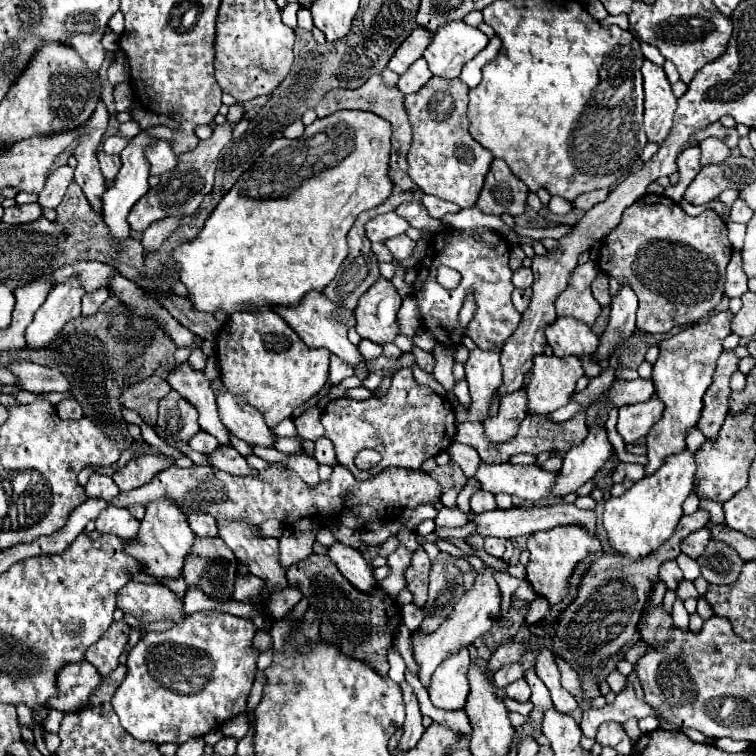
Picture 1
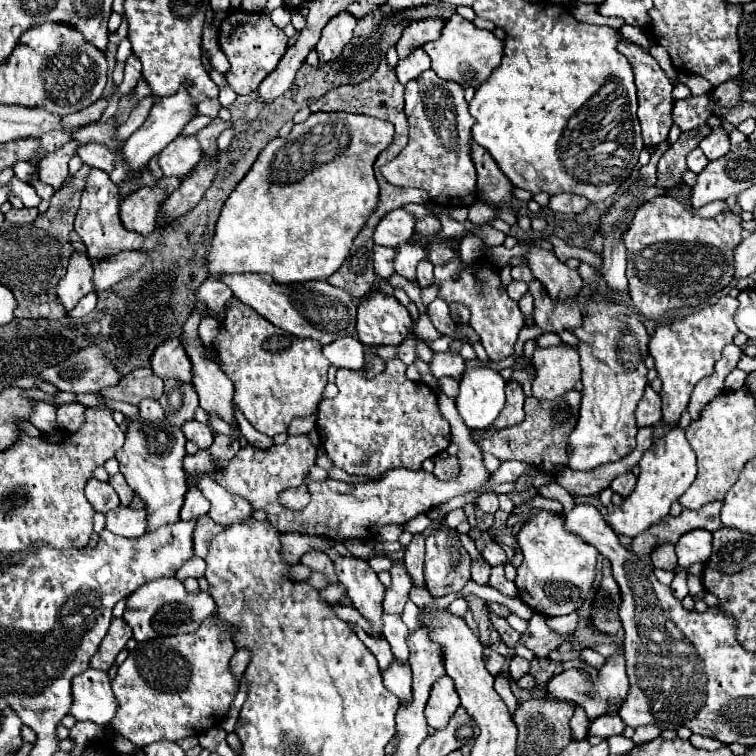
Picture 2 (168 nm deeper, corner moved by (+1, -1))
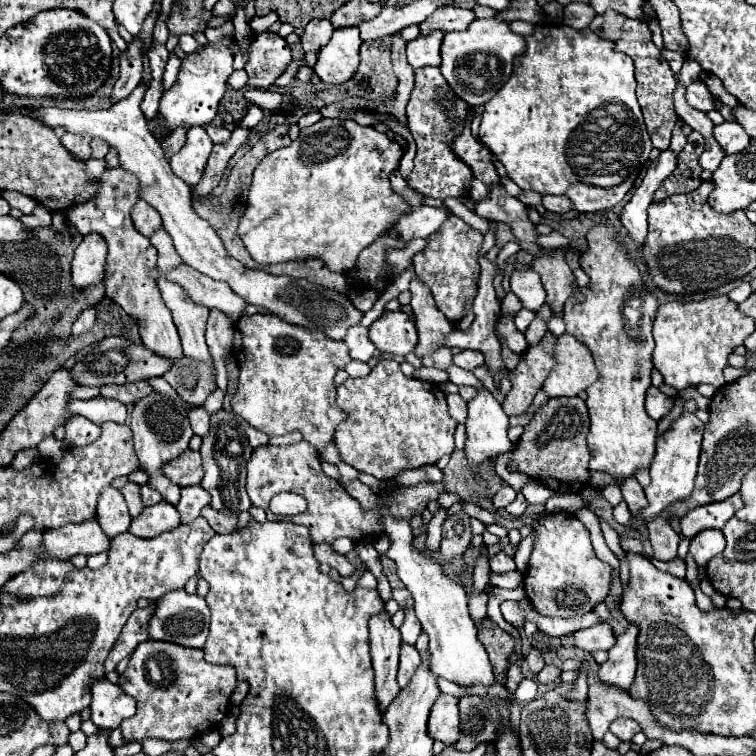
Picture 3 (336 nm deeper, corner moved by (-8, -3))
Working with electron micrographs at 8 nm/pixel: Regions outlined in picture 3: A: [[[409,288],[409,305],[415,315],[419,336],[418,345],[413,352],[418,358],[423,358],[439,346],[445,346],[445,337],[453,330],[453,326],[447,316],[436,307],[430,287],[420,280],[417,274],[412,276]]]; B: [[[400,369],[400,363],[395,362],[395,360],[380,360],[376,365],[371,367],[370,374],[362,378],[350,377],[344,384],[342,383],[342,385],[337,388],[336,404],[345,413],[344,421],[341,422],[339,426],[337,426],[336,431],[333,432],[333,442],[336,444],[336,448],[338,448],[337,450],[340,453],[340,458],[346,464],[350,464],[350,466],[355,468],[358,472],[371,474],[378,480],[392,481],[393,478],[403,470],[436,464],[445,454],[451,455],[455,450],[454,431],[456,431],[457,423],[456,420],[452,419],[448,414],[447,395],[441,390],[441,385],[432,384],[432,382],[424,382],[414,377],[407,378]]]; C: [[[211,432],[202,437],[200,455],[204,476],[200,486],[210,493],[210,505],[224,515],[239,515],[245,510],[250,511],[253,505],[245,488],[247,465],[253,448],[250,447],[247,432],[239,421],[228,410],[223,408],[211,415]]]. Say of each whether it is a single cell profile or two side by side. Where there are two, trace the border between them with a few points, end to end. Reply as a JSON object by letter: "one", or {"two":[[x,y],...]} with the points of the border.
{"A":"one","B":"one","C":"one"}

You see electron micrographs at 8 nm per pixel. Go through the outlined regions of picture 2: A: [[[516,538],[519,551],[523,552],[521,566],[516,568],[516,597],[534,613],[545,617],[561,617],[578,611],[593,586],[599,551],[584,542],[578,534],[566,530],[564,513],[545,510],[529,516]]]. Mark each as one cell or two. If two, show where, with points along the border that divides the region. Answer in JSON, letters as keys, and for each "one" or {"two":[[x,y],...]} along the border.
{"A":"one"}

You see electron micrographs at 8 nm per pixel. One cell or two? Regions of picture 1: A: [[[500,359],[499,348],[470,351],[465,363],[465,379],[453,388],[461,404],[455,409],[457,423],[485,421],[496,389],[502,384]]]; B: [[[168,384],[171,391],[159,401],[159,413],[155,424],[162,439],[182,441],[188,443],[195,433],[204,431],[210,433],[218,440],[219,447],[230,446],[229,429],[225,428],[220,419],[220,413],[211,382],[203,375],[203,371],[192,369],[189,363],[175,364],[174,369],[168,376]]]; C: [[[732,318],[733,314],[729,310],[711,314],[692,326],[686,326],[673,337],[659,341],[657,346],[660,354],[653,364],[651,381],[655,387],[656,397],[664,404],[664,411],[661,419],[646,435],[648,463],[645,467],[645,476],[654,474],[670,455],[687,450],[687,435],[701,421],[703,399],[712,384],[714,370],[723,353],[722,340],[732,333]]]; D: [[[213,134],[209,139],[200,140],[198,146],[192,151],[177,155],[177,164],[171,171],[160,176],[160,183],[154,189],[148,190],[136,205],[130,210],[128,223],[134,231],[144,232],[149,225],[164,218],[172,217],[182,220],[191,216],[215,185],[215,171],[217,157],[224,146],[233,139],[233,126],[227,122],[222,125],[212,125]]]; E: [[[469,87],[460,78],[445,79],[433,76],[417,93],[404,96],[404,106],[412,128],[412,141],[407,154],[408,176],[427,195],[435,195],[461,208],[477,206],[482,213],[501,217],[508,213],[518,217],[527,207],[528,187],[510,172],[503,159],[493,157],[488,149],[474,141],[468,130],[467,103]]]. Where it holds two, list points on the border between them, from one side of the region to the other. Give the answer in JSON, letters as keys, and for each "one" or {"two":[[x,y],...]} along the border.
{"A":{"two":[[465,378],[471,400],[467,407],[461,406]]},"B":{"two":[[171,389],[173,388],[196,409],[198,413],[197,421],[201,429]]},"C":"one","D":"one","E":{"two":[[494,157],[477,196],[476,205]]}}

